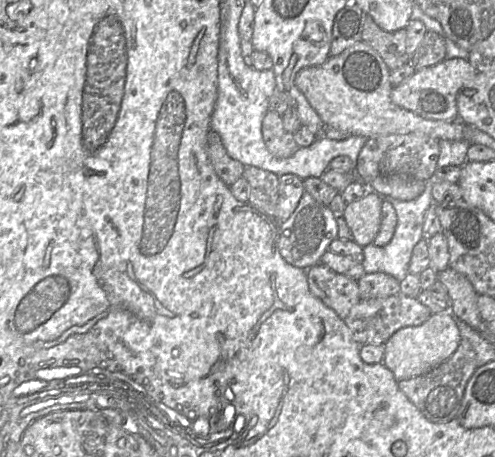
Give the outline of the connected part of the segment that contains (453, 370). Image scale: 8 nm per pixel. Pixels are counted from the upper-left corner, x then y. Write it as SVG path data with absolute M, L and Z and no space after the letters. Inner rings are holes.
M461 338L453 355L426 374L398 381L399 389L431 422L447 423L457 418L466 385L477 369L476 353L466 338Z

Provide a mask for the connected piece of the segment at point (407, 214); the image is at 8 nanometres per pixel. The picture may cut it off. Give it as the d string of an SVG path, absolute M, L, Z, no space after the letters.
M435 180L425 181L426 186L421 195L409 201L398 200L391 196L381 196L382 200L388 200L396 210L397 225L392 239L382 247L373 243L363 247L364 259L361 262L366 273L383 272L392 275L399 283L409 273L408 267L414 246L422 239L423 225L426 213L434 202L432 197L432 185Z

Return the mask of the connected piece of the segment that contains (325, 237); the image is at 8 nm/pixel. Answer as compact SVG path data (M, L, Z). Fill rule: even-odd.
M306 191L291 216L279 223L278 247L281 256L288 264L305 270L320 263L321 257L336 238L338 226L330 208Z

